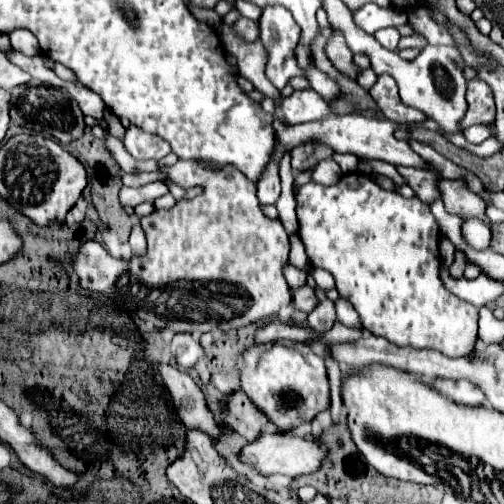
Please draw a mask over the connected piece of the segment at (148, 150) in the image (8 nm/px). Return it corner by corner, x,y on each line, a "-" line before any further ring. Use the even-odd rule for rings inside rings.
131,126
125,132
123,144
133,158
163,158
171,152
169,142
165,142
163,138
157,138
149,132
143,132
137,126

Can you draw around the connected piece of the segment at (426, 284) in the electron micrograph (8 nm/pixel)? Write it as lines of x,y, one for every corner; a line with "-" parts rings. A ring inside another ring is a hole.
351,172
351,174
343,174
339,178
337,184
333,186
323,186
323,184
317,184
317,182
309,182
309,184
303,184
303,186
295,186
293,190
295,194
295,212
297,212
297,220
299,220
299,238
303,240
305,244
305,250
307,250
307,256
311,260
311,266
315,268
323,268
327,270
335,282
337,282
337,290
341,294
341,298
347,298
353,308
357,310
361,322
363,322
363,328
369,330
371,334
375,336
383,336
387,338
389,342
397,344
397,346
413,346
413,348
431,348
431,350
437,350
449,358
461,358
465,354
469,354
473,350
473,342
477,340
477,320
479,320
479,310
453,296
451,292
445,290
441,278
439,278
439,266
441,266
441,260
439,260
439,224
435,220
435,216
431,214
431,208
427,204
423,204
421,200
417,198
403,198
401,194
393,192
393,190
383,190
379,184
373,182
371,176
363,174
363,172

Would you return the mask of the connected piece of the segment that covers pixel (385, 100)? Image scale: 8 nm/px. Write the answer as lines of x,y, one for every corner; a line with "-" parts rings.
385,74
379,76
377,84
369,90
369,94
387,120
393,120
399,124
411,124
411,122
427,120
425,114
421,114
419,110
409,108
401,102
401,98
397,94
397,84
391,76
385,76

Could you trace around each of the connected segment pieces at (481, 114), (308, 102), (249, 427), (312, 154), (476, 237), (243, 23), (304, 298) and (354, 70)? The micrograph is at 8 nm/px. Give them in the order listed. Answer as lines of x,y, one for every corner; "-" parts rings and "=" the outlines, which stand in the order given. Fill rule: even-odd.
481,80
467,82
467,104
469,110
465,118
461,120
461,130
469,128
473,124
487,124
495,118
495,104
493,104
493,92
489,86
=
311,88
309,90
295,90
289,98
283,98
283,114
289,120
289,124
301,124
301,122
315,122
323,120
331,114
331,106
=
235,392
227,398
229,414
225,418
225,426
229,426
233,432
243,434
249,442
255,440
261,434
261,428
269,424
269,418
265,416
265,412
257,410
257,406
253,406
253,402
249,402
243,392
=
305,142
291,150
291,166
295,172
303,172
313,168
323,158
331,158
333,150
323,142
=
475,218
463,222
463,234
475,250
487,250
491,246
491,230
=
239,18
239,20
235,22
235,28
239,30
239,36
245,38
247,42
257,40
257,22
253,22
253,20
249,20
249,18
=
303,286
303,288
293,292
293,308
295,310
301,310
301,312
309,314
313,308
317,308
317,304
319,304
319,298
315,294
315,288
=
333,30
333,36
325,44
325,56
343,76
357,80
357,76
361,74
361,70
353,62
353,56
349,54
349,48
345,46
345,38
341,38
341,34
337,34
337,30

